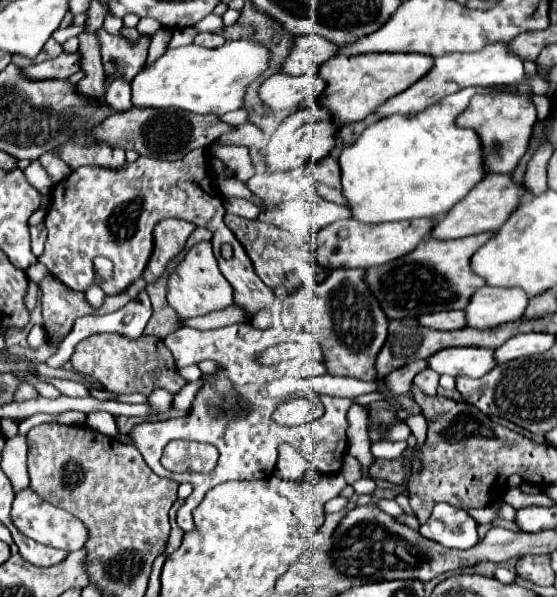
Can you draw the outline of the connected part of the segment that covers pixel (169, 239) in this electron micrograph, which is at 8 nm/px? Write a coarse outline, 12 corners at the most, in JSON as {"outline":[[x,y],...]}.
{"outline":[[167,218],[153,230],[143,279],[155,282],[185,248],[195,226]]}

